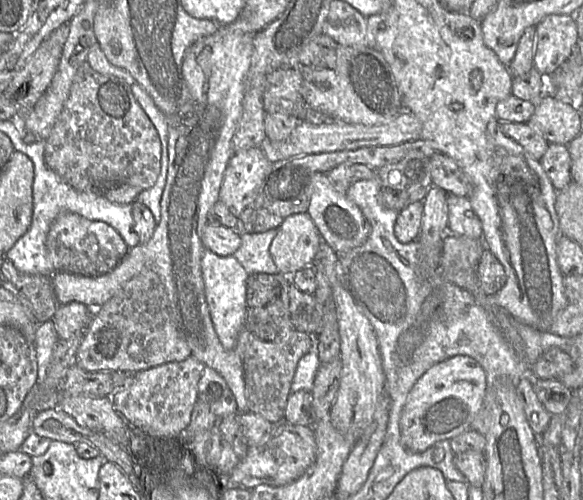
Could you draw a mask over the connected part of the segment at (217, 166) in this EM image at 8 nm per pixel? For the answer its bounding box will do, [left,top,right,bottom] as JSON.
[51,23,255,412]

